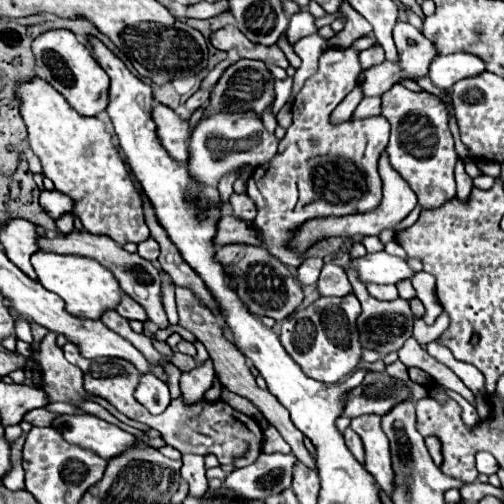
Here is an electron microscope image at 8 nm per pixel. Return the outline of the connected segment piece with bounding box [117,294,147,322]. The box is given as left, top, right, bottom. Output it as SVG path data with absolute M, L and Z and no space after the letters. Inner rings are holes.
M123 294L121 302L117 306L117 312L127 320L131 320L131 318L141 320L141 322L147 320L147 314L143 312L143 308L139 308L139 304L135 304L135 300L131 300L131 296L127 296L127 294Z

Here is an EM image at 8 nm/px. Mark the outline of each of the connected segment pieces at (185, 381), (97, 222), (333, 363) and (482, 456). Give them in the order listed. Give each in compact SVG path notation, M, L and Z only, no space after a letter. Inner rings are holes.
M207 358L201 366L195 366L193 370L183 372L181 374L181 392L183 392L185 400L203 398L205 390L211 388L211 384L213 384L213 376L215 376L215 370L213 370L211 358Z
M39 76L17 82L15 96L19 100L19 112L27 124L31 150L41 160L43 174L53 180L57 192L63 192L73 200L73 212L81 218L83 228L93 234L107 234L117 244L139 244L147 240L149 228L143 218L141 196L133 188L105 124L99 118L79 114Z
M353 292L341 298L319 298L305 310L297 310L281 328L281 344L289 356L307 372L307 376L319 382L337 382L339 378L353 372L361 360L361 344L355 328L355 320L361 312L359 300L353 300Z
M478 452L475 456L476 469L483 474L493 474L499 470L497 460L488 452Z

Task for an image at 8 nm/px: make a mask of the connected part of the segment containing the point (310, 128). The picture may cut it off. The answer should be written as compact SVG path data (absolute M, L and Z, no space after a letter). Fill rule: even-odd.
M329 48L319 58L319 68L315 76L306 80L301 92L293 102L293 124L287 128L285 138L279 142L279 152L267 162L253 170L247 180L247 196L257 206L257 216L253 224L261 230L263 246L267 252L277 256L287 266L299 266L301 254L293 254L287 250L287 240L291 232L313 216L345 216L355 212L369 212L381 204L381 178L377 172L379 156L389 142L389 124L385 116L365 118L365 120L349 120L339 126L331 126L329 114L357 85L359 74L363 71L357 50L353 48Z

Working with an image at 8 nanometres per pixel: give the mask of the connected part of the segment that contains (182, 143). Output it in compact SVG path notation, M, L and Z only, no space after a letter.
M165 104L153 106L153 122L157 126L157 138L161 146L169 152L169 156L179 162L185 162L189 156L189 126L175 114L175 110Z

